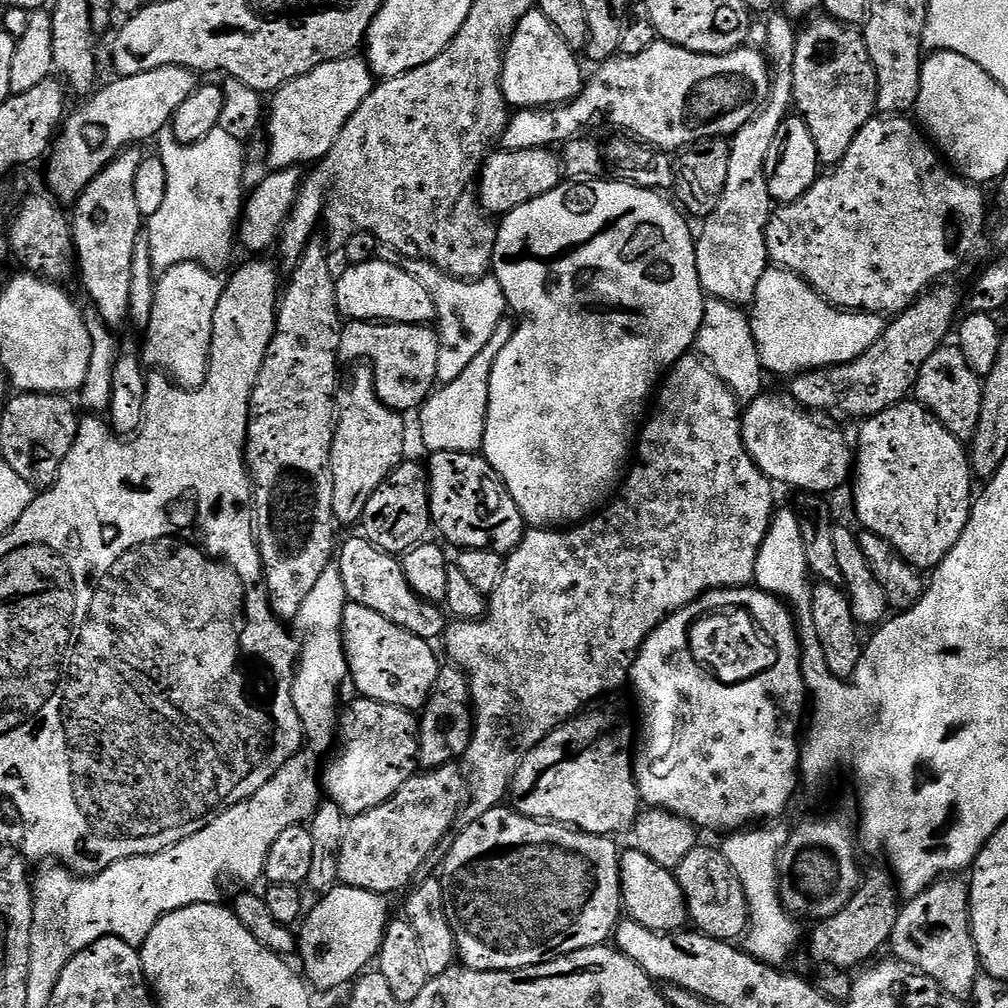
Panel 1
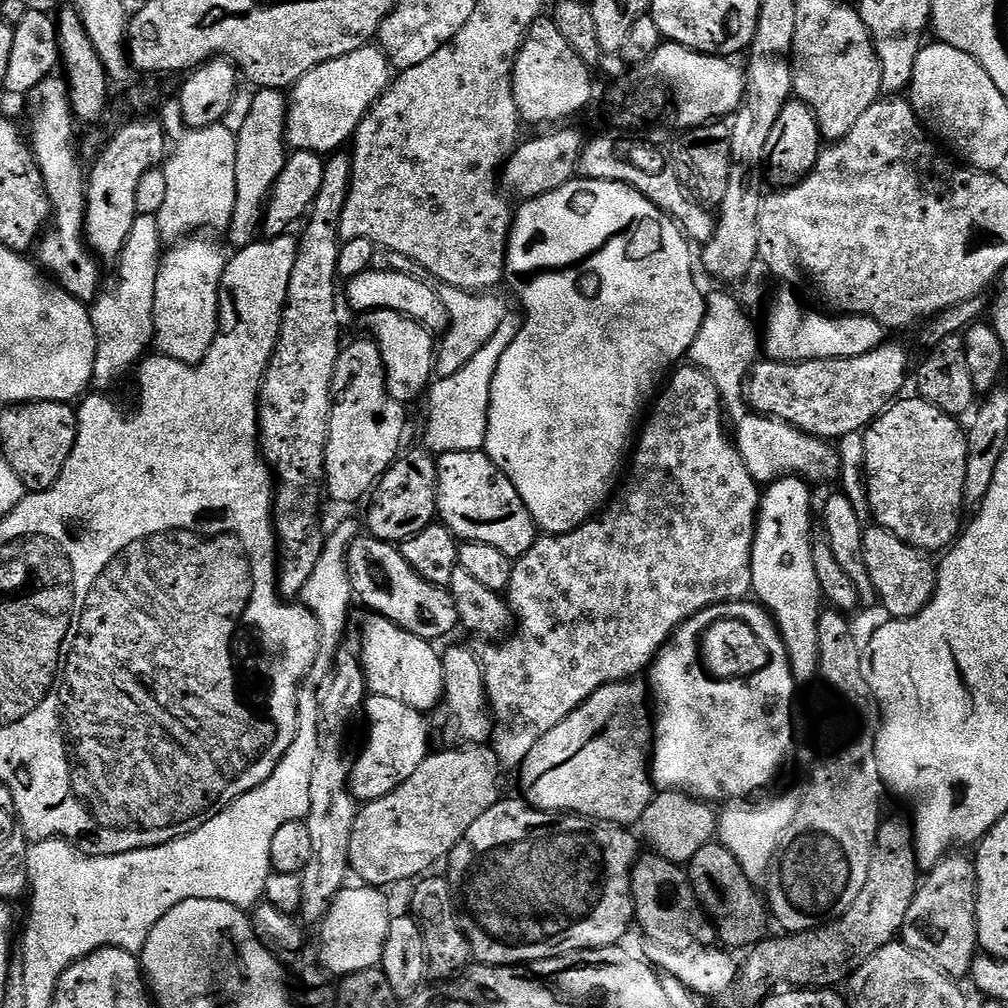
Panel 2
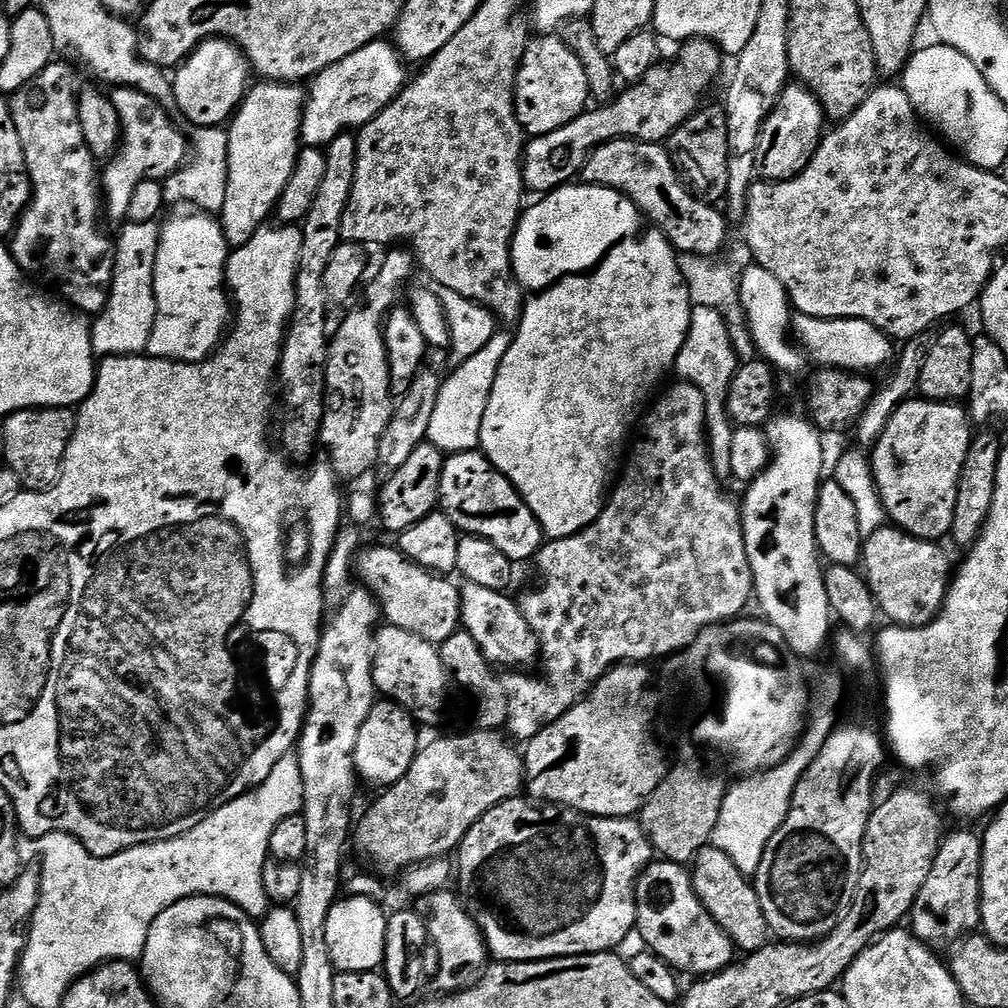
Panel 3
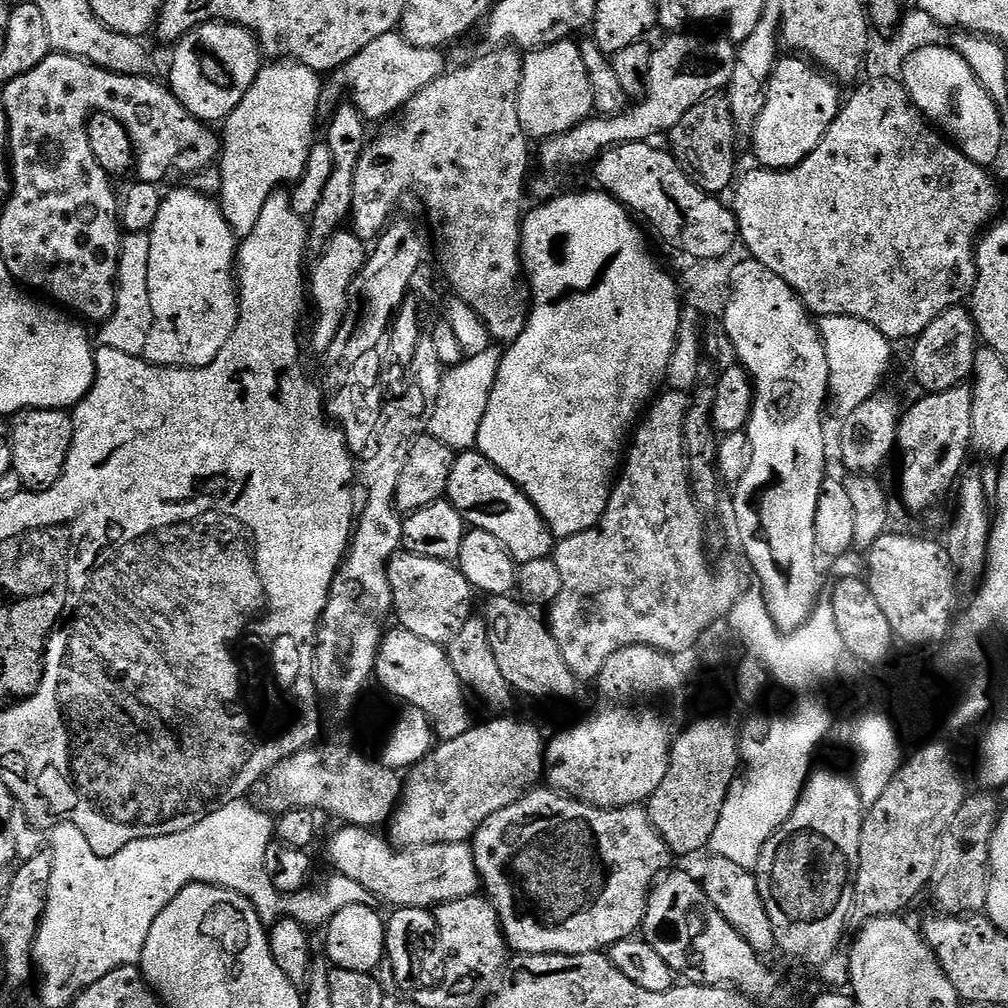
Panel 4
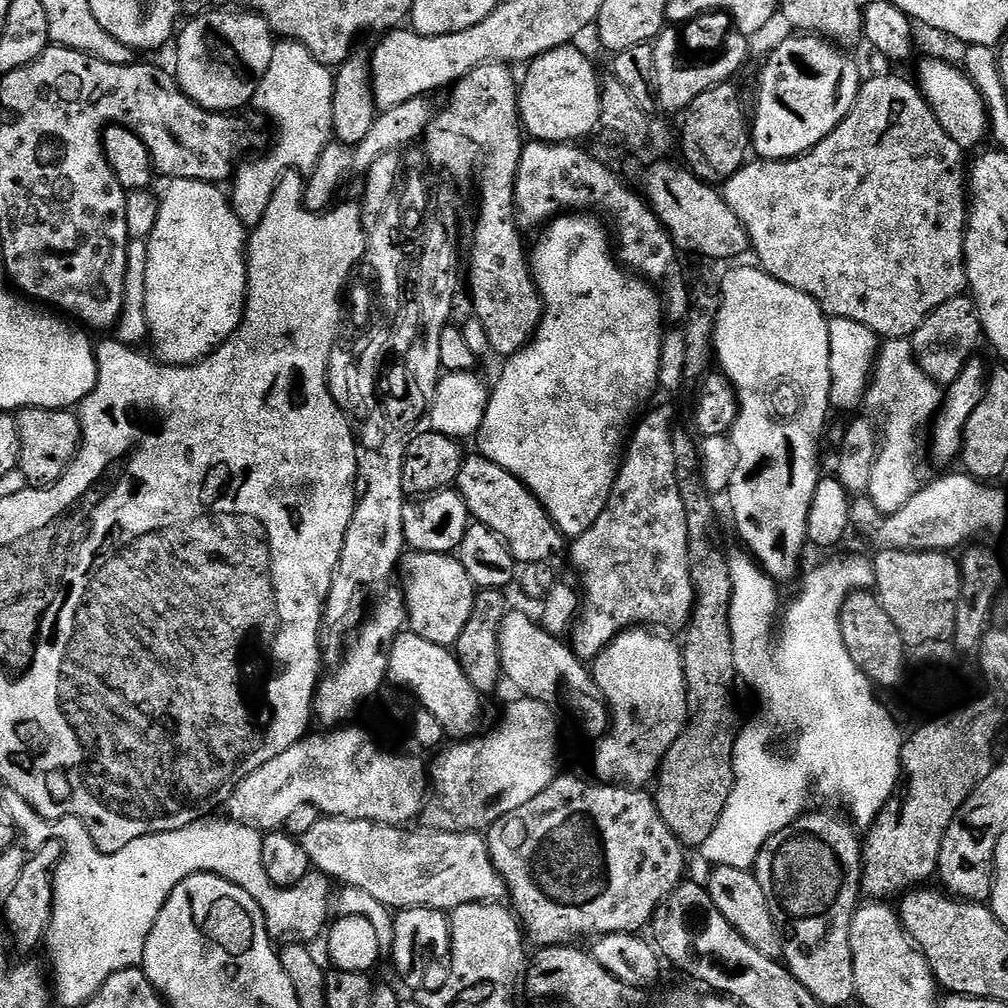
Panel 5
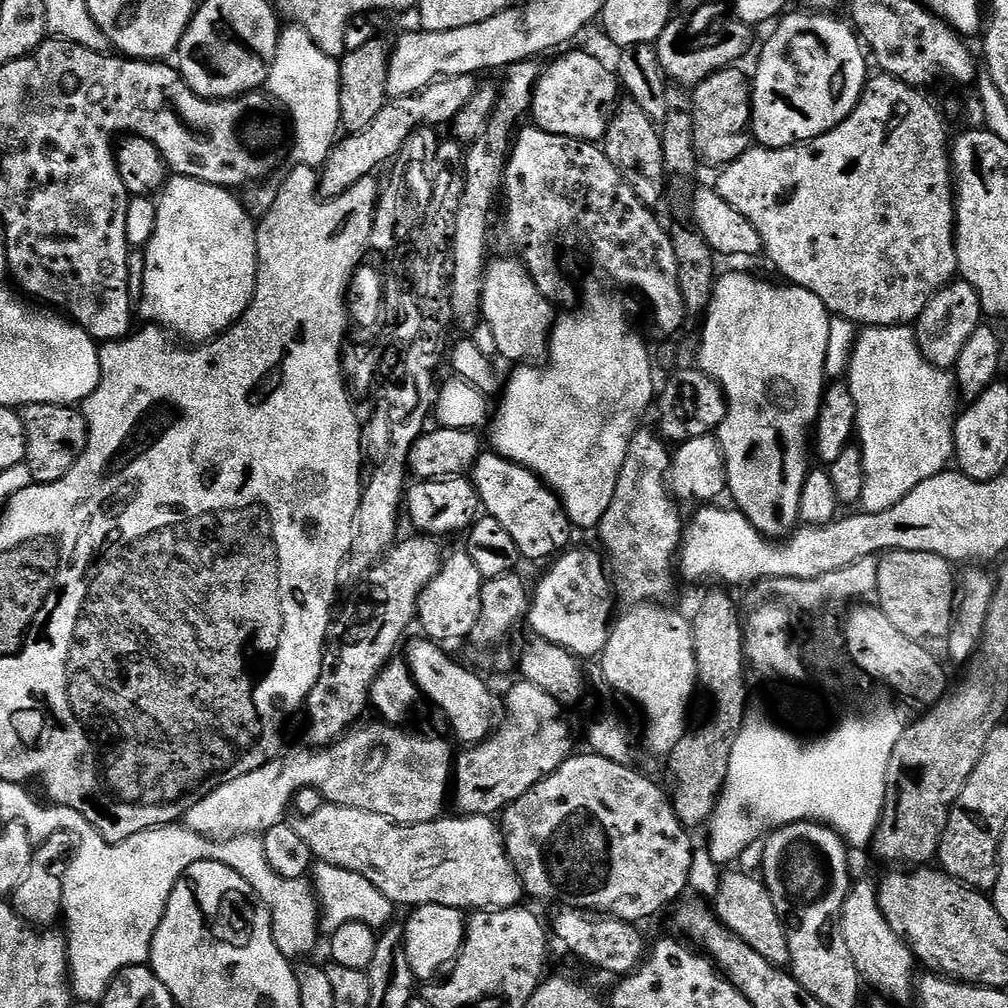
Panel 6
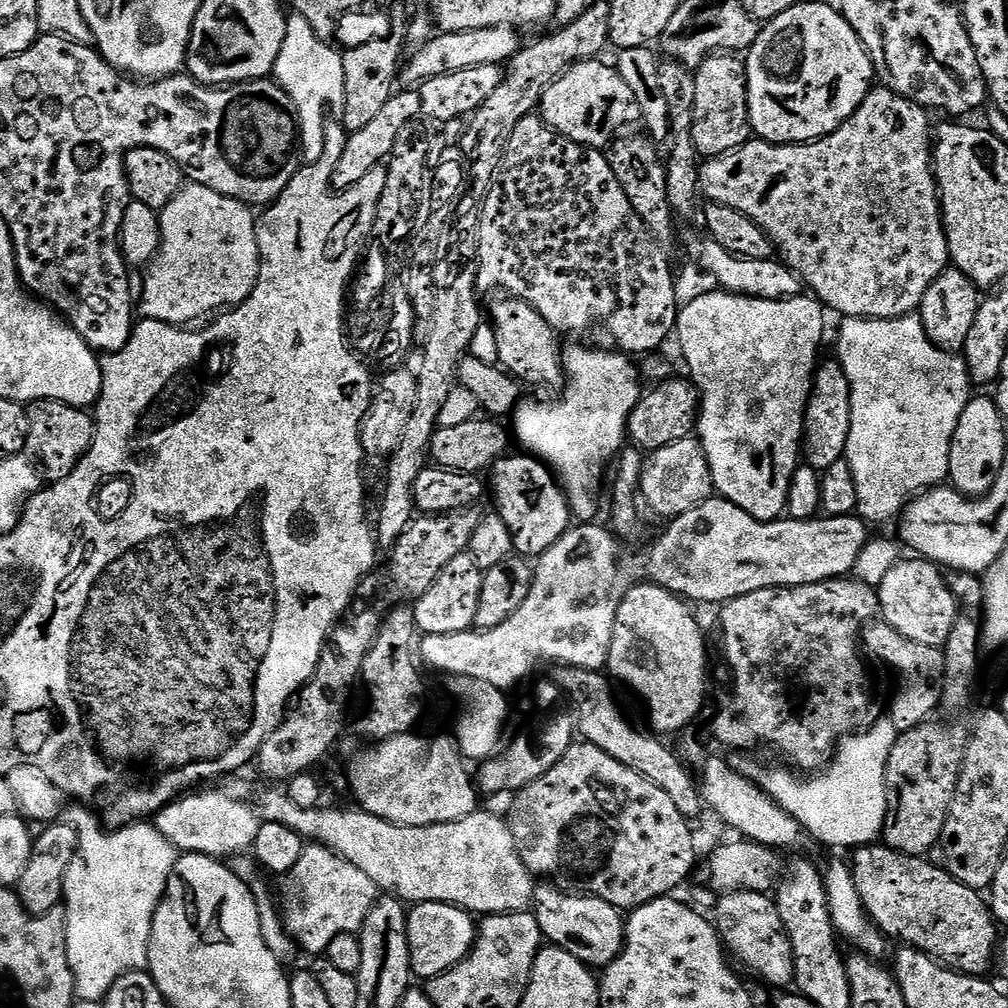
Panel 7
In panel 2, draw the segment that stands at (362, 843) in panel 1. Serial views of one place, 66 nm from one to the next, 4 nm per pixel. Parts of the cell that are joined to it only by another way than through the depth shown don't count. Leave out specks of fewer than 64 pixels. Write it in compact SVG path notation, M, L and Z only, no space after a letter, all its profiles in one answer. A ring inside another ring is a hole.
M448 746L445 752L433 751L402 786L377 800L369 800L356 813L354 834L350 834L351 871L357 881L381 890L389 885L413 880L431 873L436 863L447 861L458 842L502 798L502 765L490 746Z

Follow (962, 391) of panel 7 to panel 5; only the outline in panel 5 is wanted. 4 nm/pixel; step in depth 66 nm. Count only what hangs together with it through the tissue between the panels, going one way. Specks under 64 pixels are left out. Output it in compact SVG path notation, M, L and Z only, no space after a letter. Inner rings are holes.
M885 339L876 353L876 363L866 393L867 407L872 407L876 412L884 411L880 449L866 493L867 499L872 499L873 506L880 514L891 514L906 506L917 488L921 487L920 435L923 432L925 435L926 425L939 412L941 403L941 385L935 384L916 361L911 339Z

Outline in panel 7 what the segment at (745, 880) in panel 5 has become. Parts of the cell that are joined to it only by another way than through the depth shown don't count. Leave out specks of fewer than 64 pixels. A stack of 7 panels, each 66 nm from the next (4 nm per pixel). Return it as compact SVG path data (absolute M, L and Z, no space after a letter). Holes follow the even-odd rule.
M745 888L739 892L726 892L719 897L716 904L716 916L714 923L720 939L724 941L724 947L733 957L737 956L750 971L756 976L761 976L768 984L784 990L787 984L791 985L796 978L796 955L792 949L790 938L786 934L786 926L778 914L778 906L775 899L766 892L751 892Z

